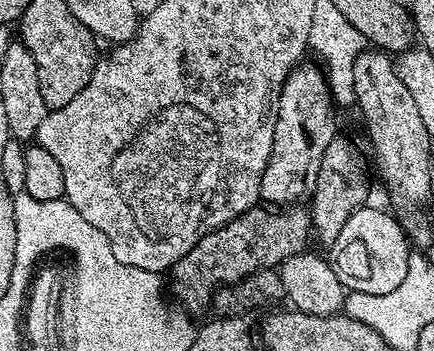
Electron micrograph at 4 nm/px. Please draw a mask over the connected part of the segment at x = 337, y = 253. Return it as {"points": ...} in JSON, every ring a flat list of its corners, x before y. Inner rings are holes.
{"points":[[364,206,355,211,341,226,341,234,329,246,329,263,333,274,343,283,344,289,380,296,389,294,405,282,409,270,412,245,399,221,390,211]]}

